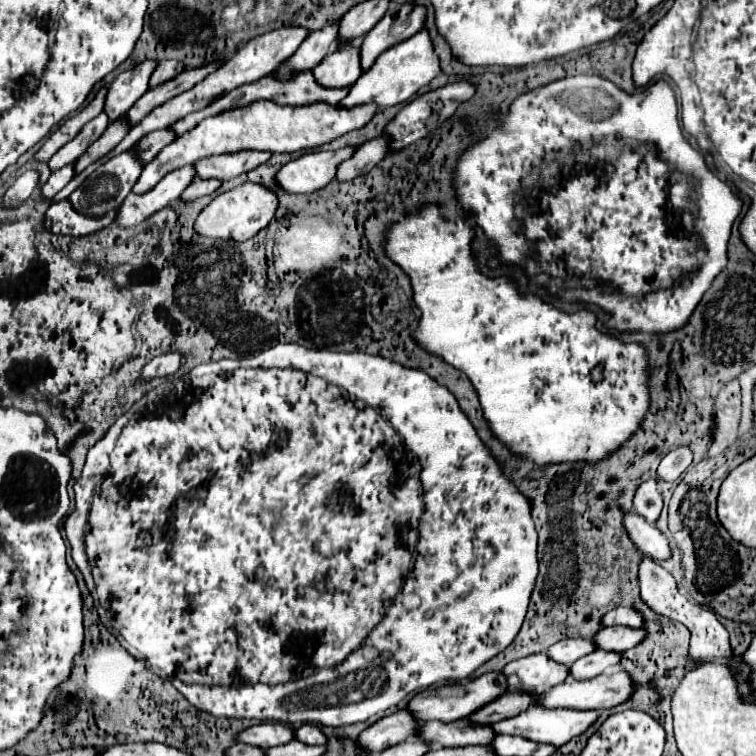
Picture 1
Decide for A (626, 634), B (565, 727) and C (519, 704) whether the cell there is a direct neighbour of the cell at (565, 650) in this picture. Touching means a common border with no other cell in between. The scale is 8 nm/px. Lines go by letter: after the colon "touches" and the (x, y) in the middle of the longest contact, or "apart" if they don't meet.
A: touches (593, 643)
B: apart
C: apart

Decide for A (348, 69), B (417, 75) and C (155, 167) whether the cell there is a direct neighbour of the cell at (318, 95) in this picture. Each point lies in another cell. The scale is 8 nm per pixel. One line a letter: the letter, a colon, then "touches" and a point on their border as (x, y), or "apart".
A: touches (325, 86)
B: touches (344, 97)
C: touches (256, 101)

